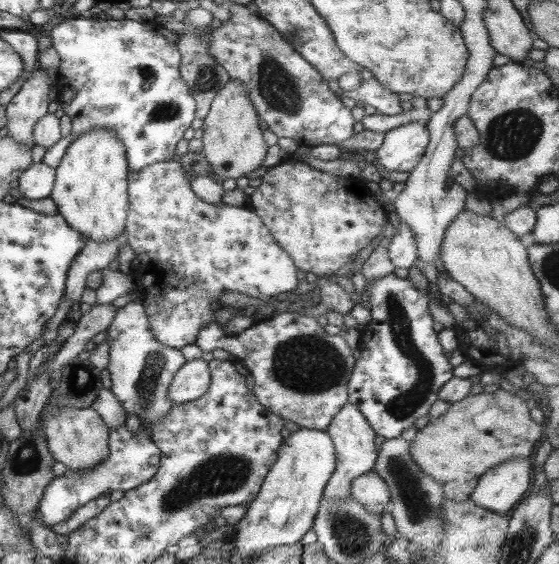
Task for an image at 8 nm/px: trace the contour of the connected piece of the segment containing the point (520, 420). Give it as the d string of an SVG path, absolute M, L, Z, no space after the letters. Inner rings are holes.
M505 386L497 387L493 392L486 389L478 394L465 395L461 401L451 403L443 415L430 419L423 428L417 430L415 439L409 444L409 455L425 475L433 477L441 485L443 498L461 502L470 497L477 480L489 468L505 460L529 457L535 441L541 439L543 425L531 419L525 403L518 396L511 395Z

